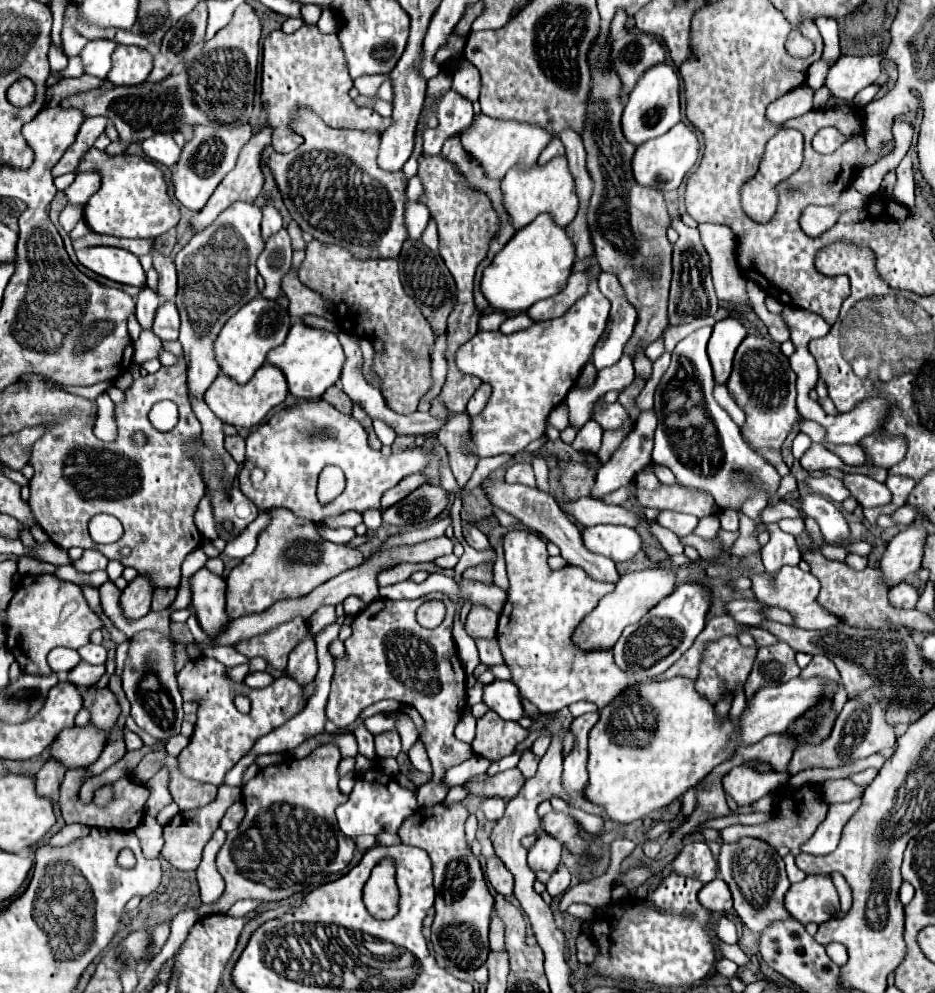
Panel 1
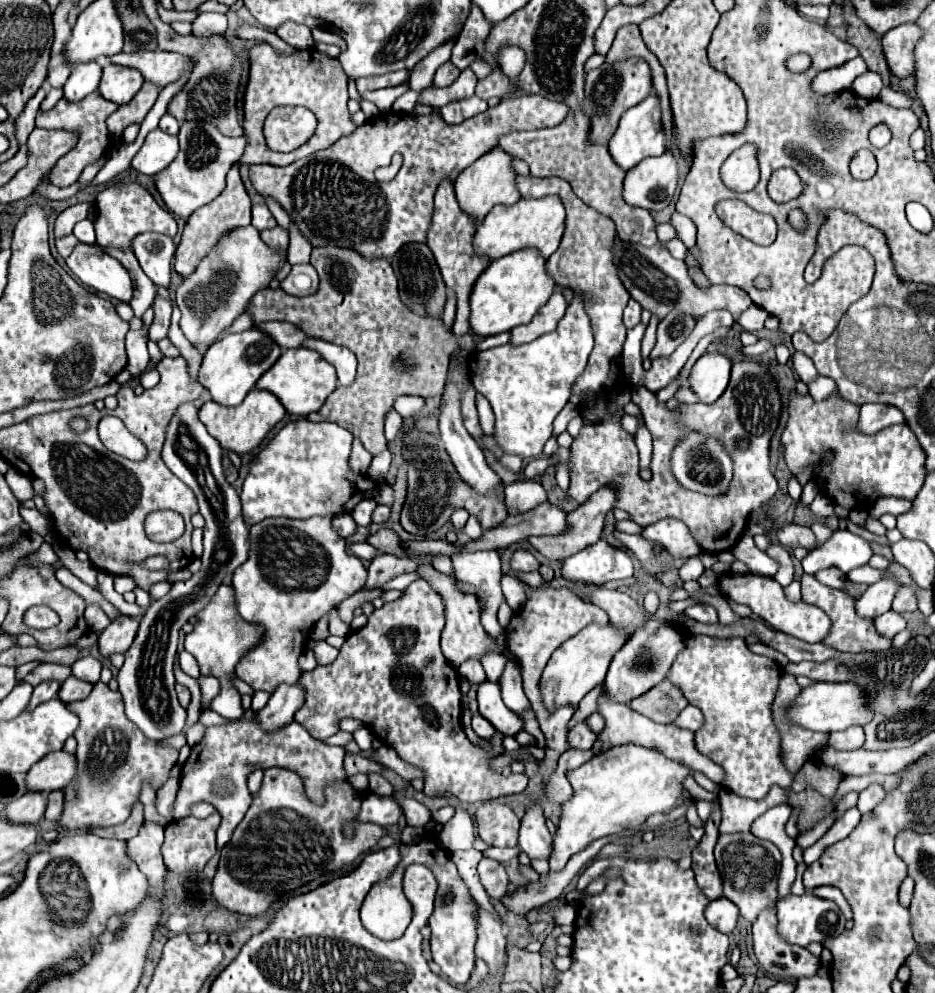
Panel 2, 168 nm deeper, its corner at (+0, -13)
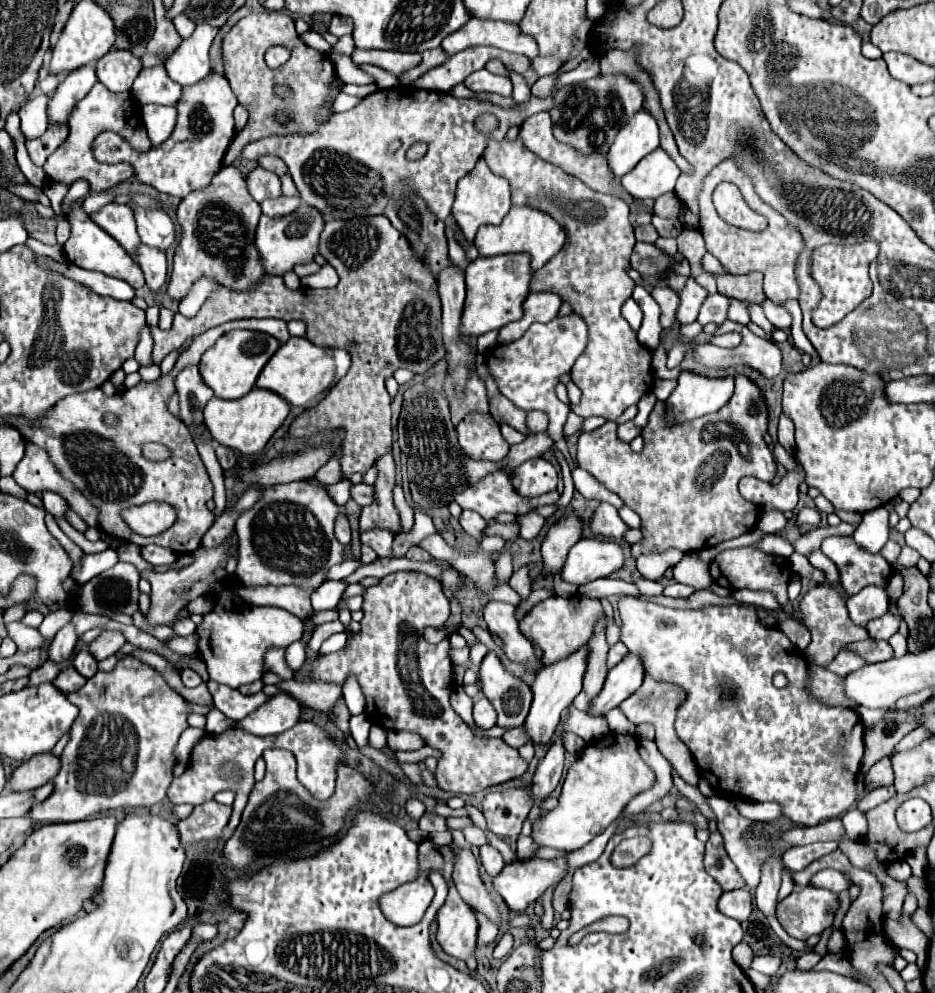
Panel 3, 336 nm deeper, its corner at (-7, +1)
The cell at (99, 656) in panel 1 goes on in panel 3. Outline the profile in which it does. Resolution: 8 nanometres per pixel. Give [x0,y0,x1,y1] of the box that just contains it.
[72,650,98,678]

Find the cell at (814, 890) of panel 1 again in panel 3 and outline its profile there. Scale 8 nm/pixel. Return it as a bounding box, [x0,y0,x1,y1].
[776,886,838,940]

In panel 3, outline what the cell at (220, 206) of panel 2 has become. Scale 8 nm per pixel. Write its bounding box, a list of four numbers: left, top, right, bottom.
[166,166,266,300]

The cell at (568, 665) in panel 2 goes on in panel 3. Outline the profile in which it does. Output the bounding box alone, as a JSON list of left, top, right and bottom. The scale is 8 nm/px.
[524,646,588,746]

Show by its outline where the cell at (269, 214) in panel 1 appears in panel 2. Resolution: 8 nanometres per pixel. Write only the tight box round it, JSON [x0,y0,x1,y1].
[251,204,277,232]

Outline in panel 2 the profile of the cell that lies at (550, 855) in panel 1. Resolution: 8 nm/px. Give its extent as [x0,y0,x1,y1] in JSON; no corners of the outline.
[519,802,553,860]

